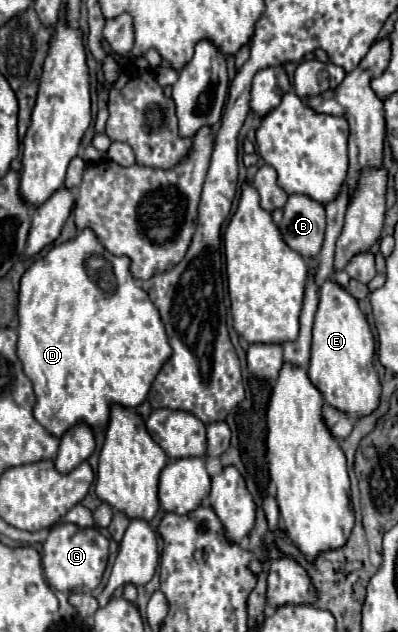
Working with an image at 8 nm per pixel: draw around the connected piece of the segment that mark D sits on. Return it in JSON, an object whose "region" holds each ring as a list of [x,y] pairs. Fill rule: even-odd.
{"region":[[[82,230],[74,240],[54,246],[24,272],[18,320],[16,354],[34,384],[34,418],[56,438],[78,422],[84,422],[92,430],[106,428],[112,404],[124,408],[140,406],[148,396],[152,380],[172,356],[160,314],[148,294],[132,278],[130,260],[110,254],[92,230]]]}

